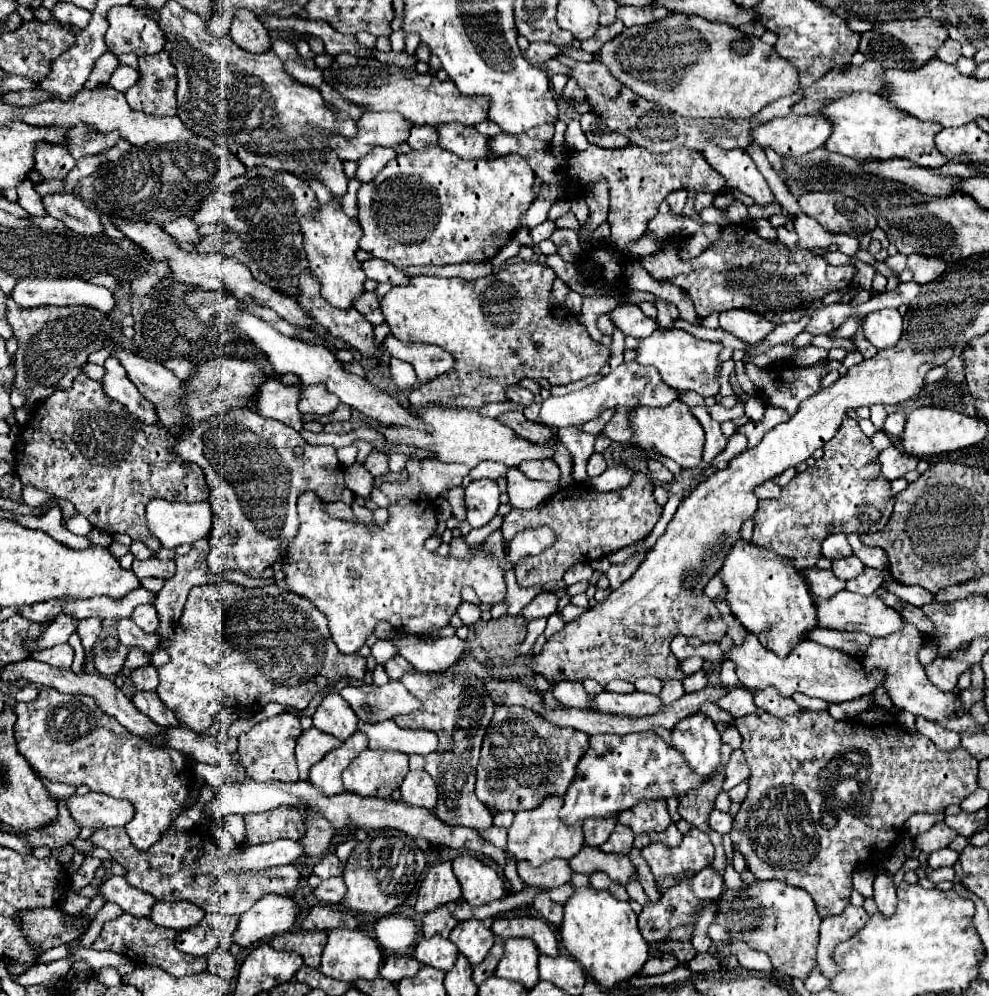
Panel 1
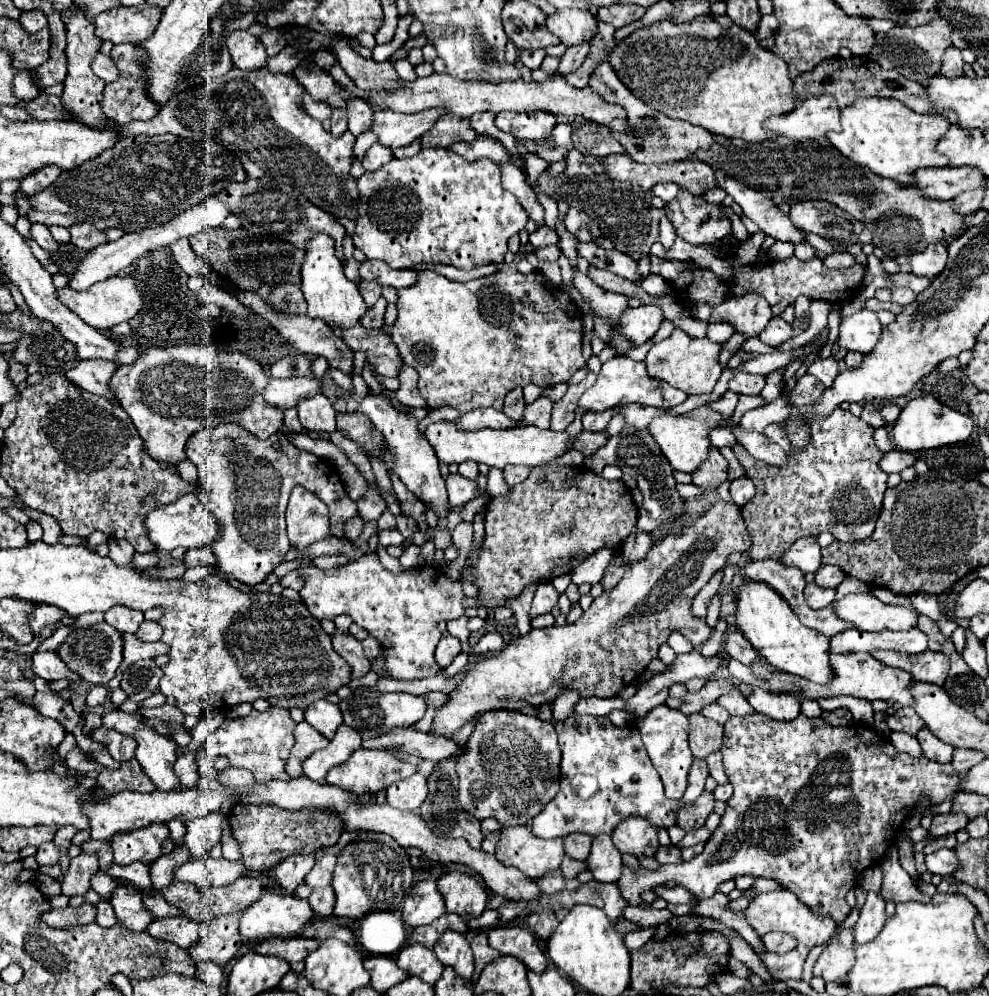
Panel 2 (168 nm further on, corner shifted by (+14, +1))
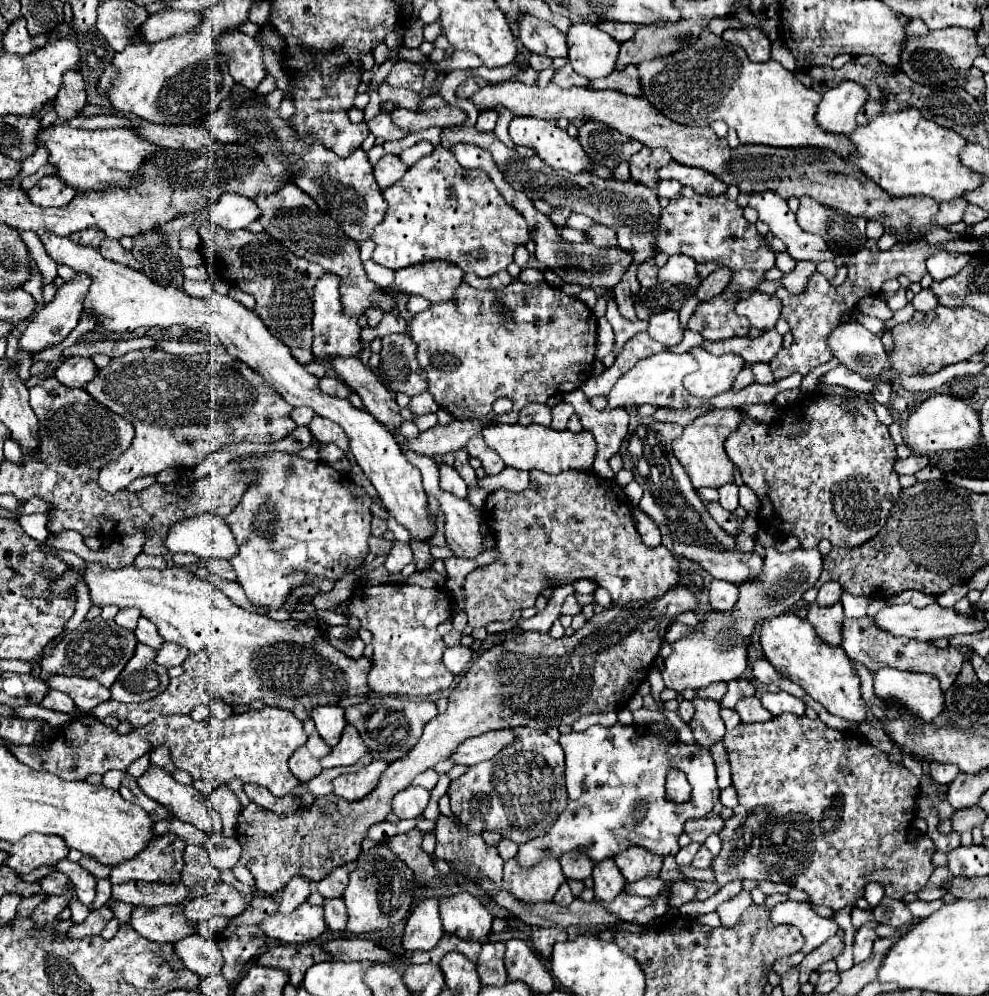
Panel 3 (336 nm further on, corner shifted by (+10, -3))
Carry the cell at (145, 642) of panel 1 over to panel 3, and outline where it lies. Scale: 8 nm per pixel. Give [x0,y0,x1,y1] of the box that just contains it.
[155,643,187,667]

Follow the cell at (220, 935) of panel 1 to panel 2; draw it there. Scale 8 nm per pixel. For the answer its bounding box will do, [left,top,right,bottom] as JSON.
[189,915,243,965]

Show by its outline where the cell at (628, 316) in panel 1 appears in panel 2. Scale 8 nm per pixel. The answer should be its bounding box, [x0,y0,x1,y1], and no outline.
[621,305,665,345]

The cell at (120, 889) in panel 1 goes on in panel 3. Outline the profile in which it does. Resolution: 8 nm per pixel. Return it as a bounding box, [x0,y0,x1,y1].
[129,905,195,943]

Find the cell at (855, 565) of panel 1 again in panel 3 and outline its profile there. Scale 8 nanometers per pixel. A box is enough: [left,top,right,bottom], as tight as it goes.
[817,581,843,605]

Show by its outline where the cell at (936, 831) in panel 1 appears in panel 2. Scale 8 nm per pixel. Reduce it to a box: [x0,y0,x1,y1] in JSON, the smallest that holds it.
[929,813,969,839]

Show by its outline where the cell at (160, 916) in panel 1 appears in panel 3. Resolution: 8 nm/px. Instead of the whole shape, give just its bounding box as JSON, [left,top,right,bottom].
[173,933,223,977]

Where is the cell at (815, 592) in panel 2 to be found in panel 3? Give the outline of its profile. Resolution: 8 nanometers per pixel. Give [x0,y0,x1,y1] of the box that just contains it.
[807,603,845,645]

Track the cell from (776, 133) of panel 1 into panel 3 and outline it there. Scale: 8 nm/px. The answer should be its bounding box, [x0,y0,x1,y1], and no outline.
[815,81,867,135]

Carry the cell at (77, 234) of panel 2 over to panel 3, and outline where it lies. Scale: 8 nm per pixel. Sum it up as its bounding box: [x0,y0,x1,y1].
[99,237,141,269]

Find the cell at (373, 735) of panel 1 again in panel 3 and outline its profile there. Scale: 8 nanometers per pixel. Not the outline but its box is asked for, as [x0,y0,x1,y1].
[449,729,513,765]

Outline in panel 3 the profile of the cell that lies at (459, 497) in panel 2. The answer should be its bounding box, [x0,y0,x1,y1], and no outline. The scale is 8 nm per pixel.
[439,465,467,499]

